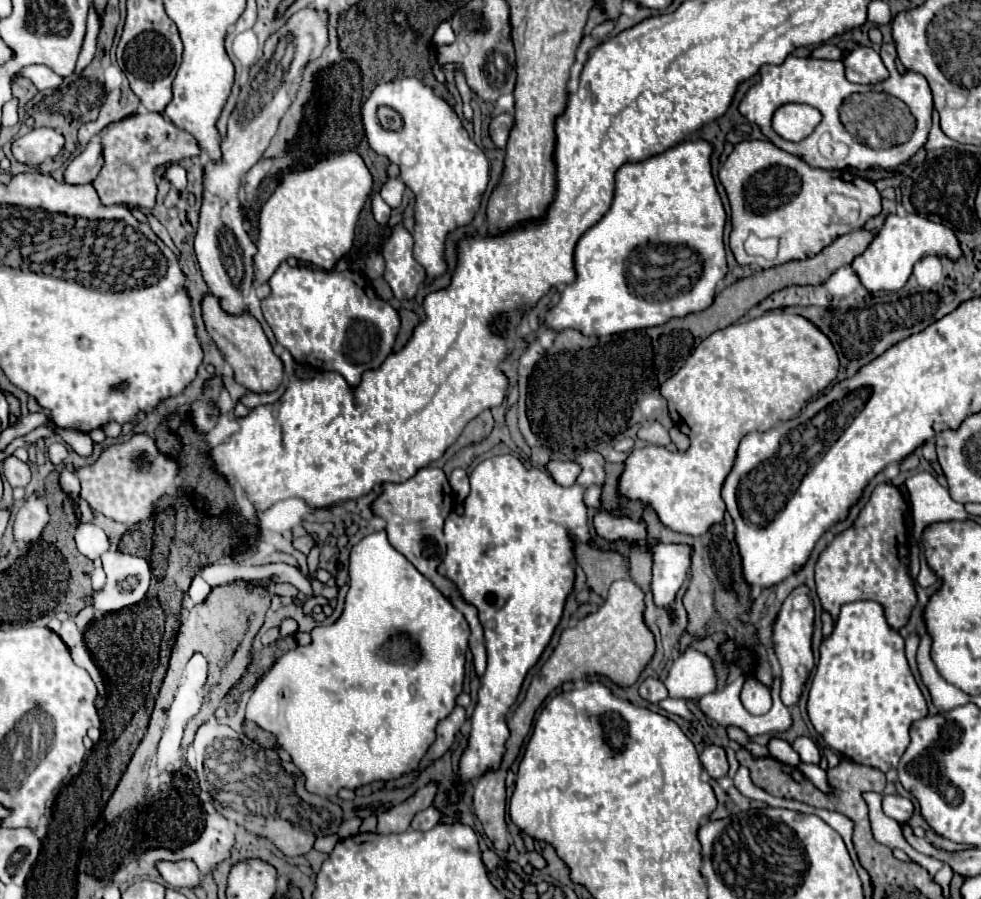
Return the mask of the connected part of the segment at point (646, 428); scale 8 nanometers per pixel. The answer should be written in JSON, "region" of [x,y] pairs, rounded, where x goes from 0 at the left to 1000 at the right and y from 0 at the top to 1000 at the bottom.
{"region":[[[656,471],[650,477],[650,488],[663,493],[663,495],[681,495],[683,486],[681,486],[681,477],[675,475],[673,471]]]}

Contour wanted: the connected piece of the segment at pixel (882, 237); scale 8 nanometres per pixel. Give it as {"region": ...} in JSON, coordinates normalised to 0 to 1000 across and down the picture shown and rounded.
{"region":[[[905,239],[901,253],[895,257],[885,277],[869,290],[869,297],[885,324],[915,324],[924,317],[930,297],[944,284],[979,288],[981,277],[977,275],[977,264],[972,257],[938,239]]]}

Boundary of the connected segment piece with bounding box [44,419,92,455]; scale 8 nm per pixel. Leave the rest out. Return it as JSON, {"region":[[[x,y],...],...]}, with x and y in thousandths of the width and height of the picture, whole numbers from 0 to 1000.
{"region":[[[49,466],[45,473],[51,475],[51,477],[55,477],[55,482],[61,484],[77,504],[82,504],[82,506],[92,506],[94,504],[94,488],[92,488],[90,482],[75,479],[75,477],[63,477],[53,466]]]}

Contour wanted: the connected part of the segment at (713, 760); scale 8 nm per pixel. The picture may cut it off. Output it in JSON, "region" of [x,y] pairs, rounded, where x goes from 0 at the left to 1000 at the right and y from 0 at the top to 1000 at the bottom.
{"region":[[[722,829],[714,838],[714,849],[716,853],[724,860],[724,864],[734,867],[742,860],[742,846],[740,846],[740,835],[732,829]]]}

